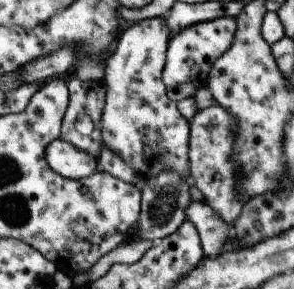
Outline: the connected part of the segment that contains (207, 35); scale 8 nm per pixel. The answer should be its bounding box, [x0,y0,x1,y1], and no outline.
[161,16,236,103]

